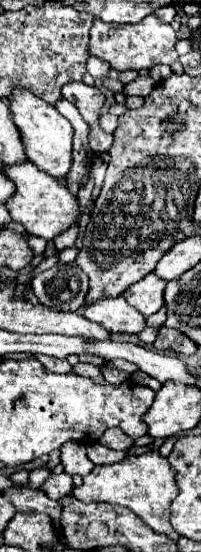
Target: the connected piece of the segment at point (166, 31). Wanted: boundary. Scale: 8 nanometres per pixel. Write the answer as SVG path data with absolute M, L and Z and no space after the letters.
M147 16L143 18L139 24L107 24L101 22L99 18L93 20L93 28L91 28L91 40L89 40L89 52L91 56L103 58L105 62L109 62L109 66L113 70L149 70L157 64L167 64L177 74L183 74L184 69L179 63L179 54L175 50L175 30L161 22L157 16Z

